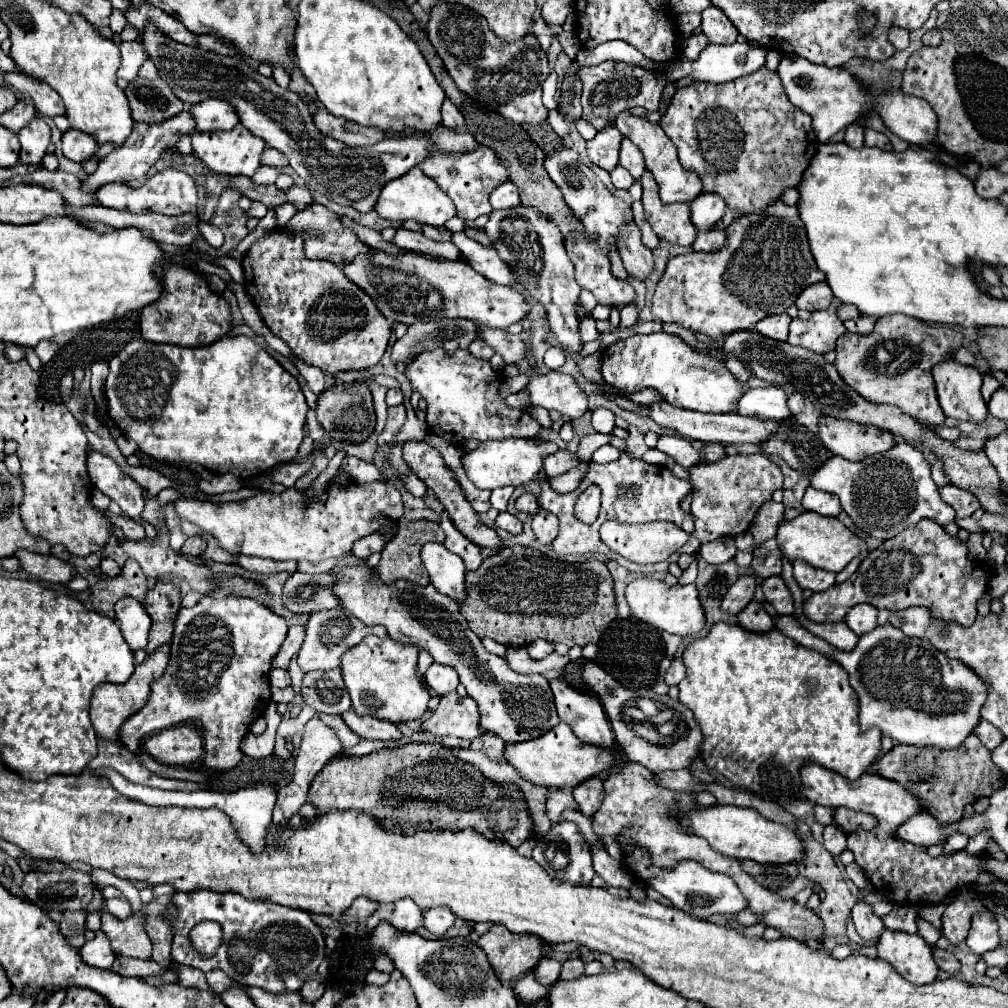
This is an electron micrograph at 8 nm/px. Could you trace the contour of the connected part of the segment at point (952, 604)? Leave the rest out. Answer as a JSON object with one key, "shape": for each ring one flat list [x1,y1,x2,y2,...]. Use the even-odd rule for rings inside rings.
{"shape":[[922,520,868,552,846,582,830,586,826,592,812,594,804,602,804,614,814,622,842,622,848,610,860,602,886,610,924,606,936,620,972,626,978,616,976,604,980,596,986,594,988,582,990,574,986,564,978,560,970,562,968,548,962,540,946,534,940,524]]}

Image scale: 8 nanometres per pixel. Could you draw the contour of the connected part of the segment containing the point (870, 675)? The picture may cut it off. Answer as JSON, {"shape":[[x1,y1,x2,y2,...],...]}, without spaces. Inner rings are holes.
{"shape":[[792,616,774,620,776,628,798,644,832,656,850,674,850,684,860,698,860,728,880,728,892,736,896,744,938,746,944,750,958,748,964,738,980,722,980,708,988,696,986,684,958,660,948,660,932,642,924,638,908,638,900,630,878,626,860,636,854,650,842,652,826,640,804,630]]}

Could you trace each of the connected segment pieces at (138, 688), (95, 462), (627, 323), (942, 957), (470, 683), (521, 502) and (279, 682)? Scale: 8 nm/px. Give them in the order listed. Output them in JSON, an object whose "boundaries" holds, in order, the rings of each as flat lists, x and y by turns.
{"boundaries":[[[164,644,164,648,158,648,158,652,152,652,152,656,146,656,146,660,136,666,134,676,126,684,120,684,120,686,118,684,100,684,94,690,92,702,90,702,90,720,92,720,92,726,100,738,118,742,116,730,120,728,120,724,124,724,126,718,130,718,134,712,138,712,146,704,146,700,150,696,152,680,160,678,166,670,168,654,170,654,170,644]],[[90,450,88,454,88,474,92,484,110,496,126,516,138,520,144,510,144,488,106,454]],[[624,306,624,310,620,312,620,326,622,328,630,328,630,326,634,326,634,322,636,322,636,308,634,306]],[[934,948,932,956,934,956,934,960,936,960,936,964,938,964,940,970,946,970,946,972,958,972,960,970,960,962,954,958,952,952]],[[368,562,346,564,344,570,332,574,332,578,332,592,338,596,340,606,348,608,366,626,380,624,392,640,416,644,428,650,436,662,452,666,466,686,468,696,478,702,480,724,486,732,494,732,506,744,512,744,540,738,560,722,548,680,542,674,518,674,504,658,486,652,480,638,468,628,460,614,460,606,452,598,436,592,432,584,420,586,408,580,384,584]],[[522,494,522,496,516,500,516,510,526,512,526,514,538,512,538,500,536,500,536,496,534,496,534,494]],[[278,668,272,670,268,680,270,680,270,686,276,686,276,688,288,688,290,686,290,674,286,670,278,670]]]}

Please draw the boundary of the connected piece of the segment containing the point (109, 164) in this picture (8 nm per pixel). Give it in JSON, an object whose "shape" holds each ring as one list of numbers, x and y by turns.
{"shape":[[180,112,180,116,172,116,172,120,164,120,164,124,144,124,138,122,132,128,132,134,128,140,118,148,112,150,106,158,100,160,98,170,90,174,90,178,84,182,84,192,96,192,100,186,110,182,128,182,128,180,140,180,146,176,146,172,156,164,160,158,160,148,168,148,168,144,176,144,180,136,192,134,196,130,196,122,192,120,190,112]]}

